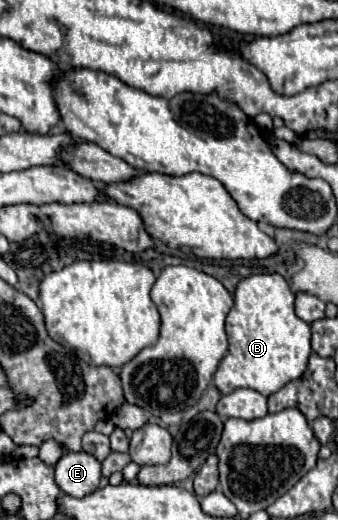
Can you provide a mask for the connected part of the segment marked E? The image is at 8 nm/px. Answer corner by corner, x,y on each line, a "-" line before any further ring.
66,452
56,462
56,484
68,496
82,498
98,488
100,462
88,452

